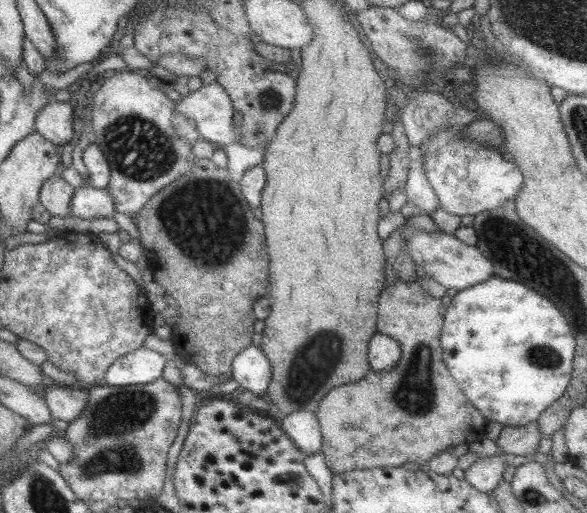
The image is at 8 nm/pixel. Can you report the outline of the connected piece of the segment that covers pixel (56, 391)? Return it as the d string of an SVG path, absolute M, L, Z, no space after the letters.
M47 382L40 387L43 392L43 399L49 409L50 415L53 419L61 419L70 423L74 421L82 409L84 403L88 399L86 389L70 389L69 387L55 387Z

